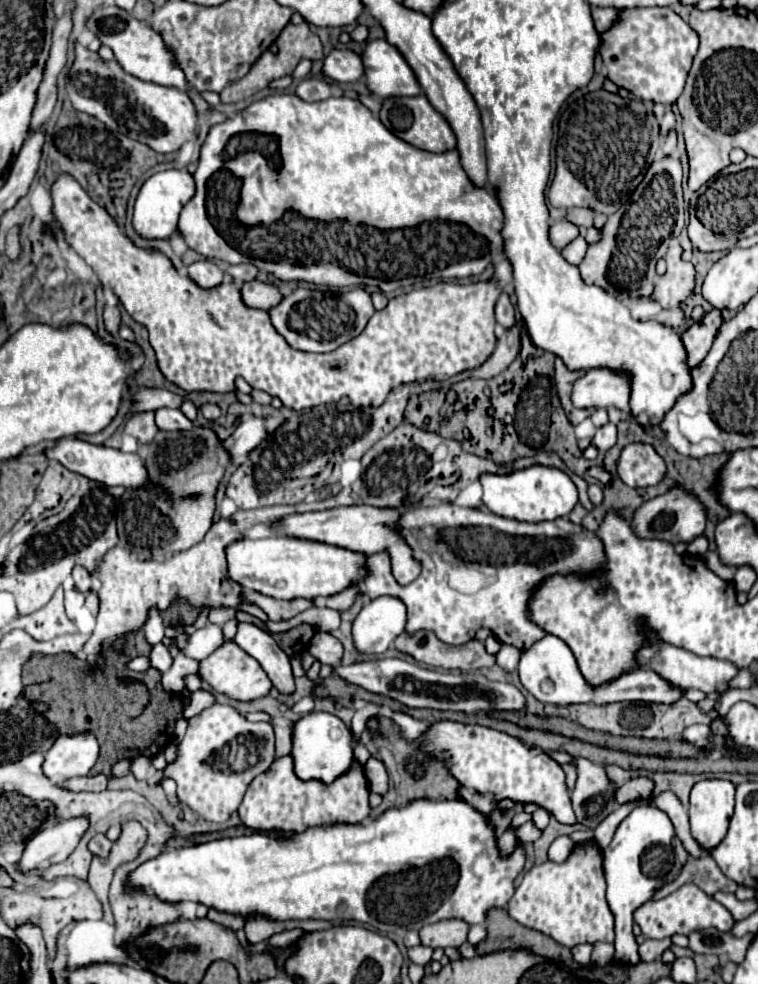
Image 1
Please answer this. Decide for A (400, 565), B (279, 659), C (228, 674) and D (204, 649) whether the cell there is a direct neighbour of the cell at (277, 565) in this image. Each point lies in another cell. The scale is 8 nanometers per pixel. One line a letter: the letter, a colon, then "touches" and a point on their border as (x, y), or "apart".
A: touches (314, 541)
B: apart
C: apart
D: apart

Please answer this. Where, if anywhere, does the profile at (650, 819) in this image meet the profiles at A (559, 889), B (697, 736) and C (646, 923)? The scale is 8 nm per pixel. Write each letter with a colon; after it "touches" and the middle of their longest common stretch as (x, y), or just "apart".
A: touches (606, 898)
B: apart
C: touches (637, 908)

